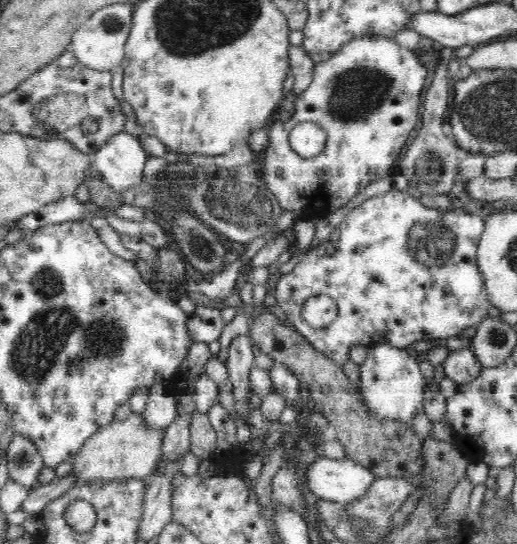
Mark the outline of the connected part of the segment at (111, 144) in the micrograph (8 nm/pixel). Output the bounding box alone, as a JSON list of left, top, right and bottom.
[89,131,148,194]

